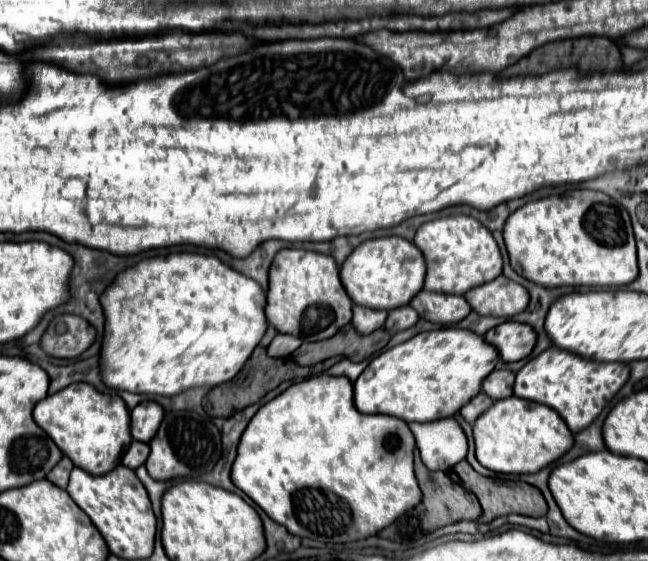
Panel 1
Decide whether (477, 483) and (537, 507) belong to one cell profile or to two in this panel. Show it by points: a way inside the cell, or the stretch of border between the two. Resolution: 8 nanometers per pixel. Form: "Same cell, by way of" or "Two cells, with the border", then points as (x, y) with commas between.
Same cell, by way of (506, 491)

